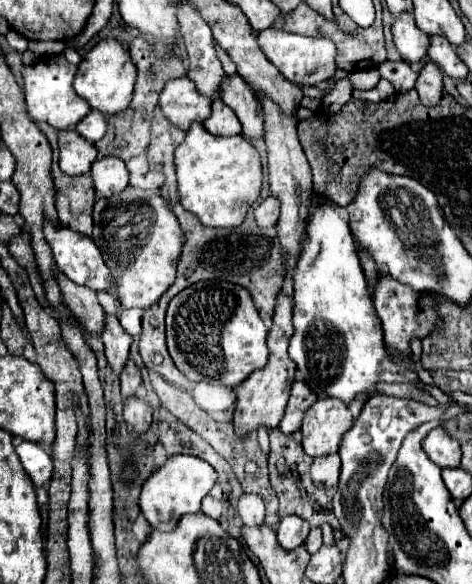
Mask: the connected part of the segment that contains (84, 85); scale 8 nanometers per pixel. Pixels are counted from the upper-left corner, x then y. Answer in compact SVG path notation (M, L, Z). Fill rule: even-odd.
M106 38L106 40L100 40L78 64L74 90L80 98L84 98L90 104L92 110L98 110L104 116L110 116L128 108L132 100L134 82L136 82L136 66L130 54L124 50L124 46L118 40Z

